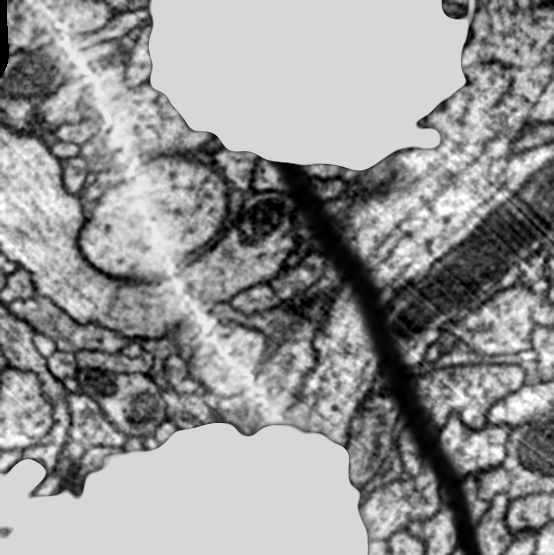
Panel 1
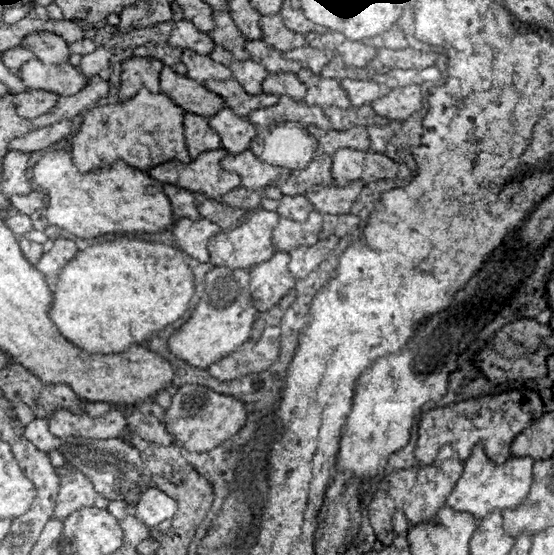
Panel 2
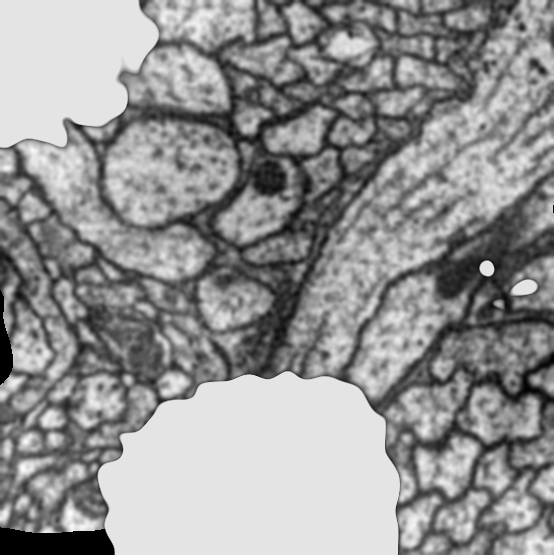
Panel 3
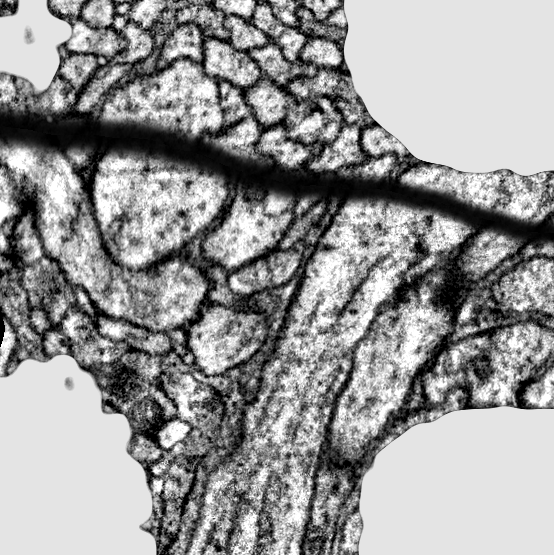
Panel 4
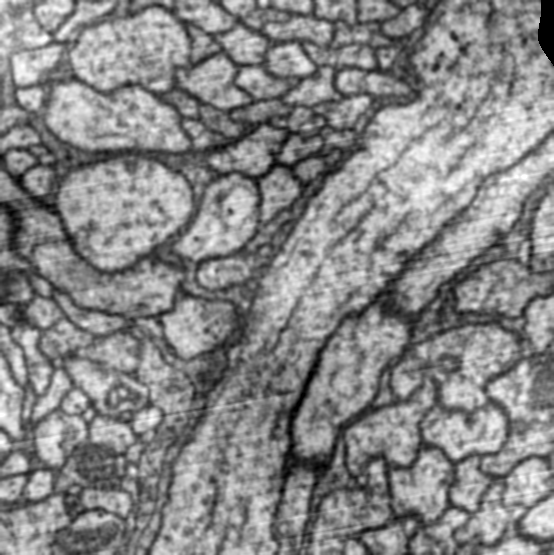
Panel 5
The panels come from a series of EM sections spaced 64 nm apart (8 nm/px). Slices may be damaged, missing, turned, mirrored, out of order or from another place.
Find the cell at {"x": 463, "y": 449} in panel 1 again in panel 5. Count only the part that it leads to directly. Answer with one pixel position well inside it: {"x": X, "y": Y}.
{"x": 485, "y": 430}

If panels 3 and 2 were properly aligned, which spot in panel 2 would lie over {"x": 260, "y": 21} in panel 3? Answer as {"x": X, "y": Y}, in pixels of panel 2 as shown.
{"x": 194, "y": 134}

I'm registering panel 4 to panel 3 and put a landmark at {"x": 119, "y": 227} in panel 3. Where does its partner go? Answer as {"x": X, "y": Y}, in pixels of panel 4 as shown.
{"x": 105, "y": 268}

